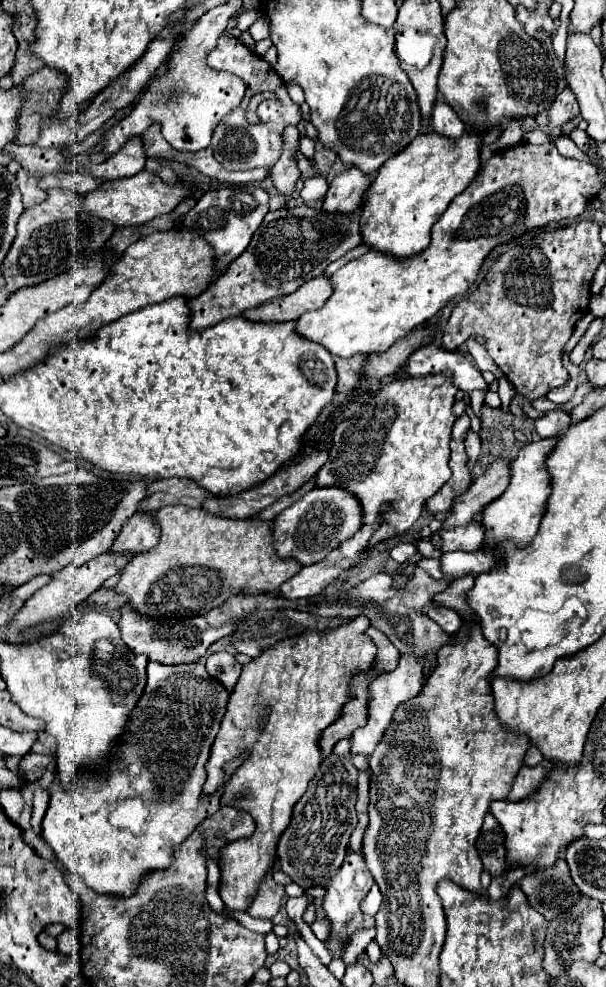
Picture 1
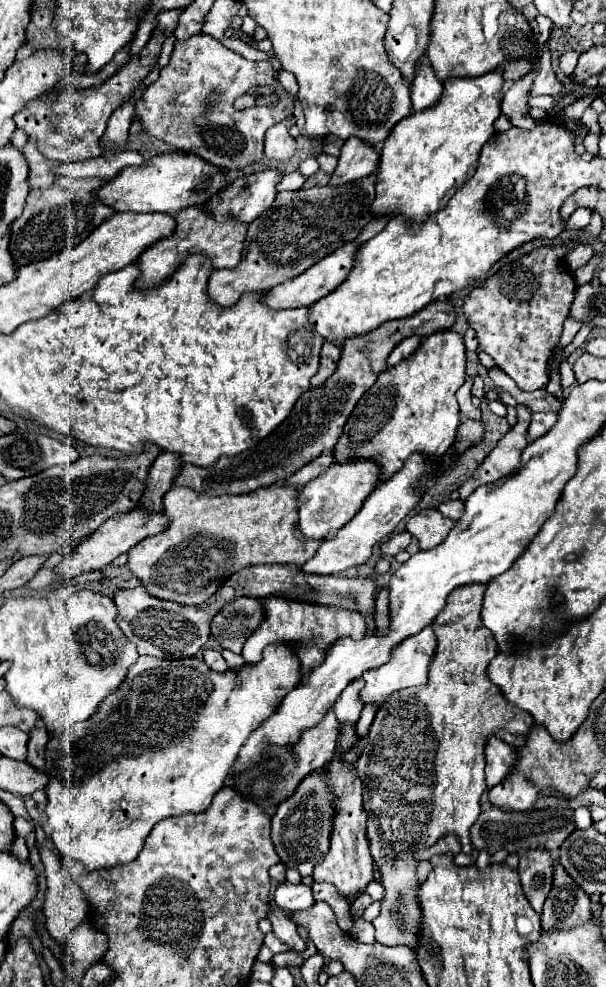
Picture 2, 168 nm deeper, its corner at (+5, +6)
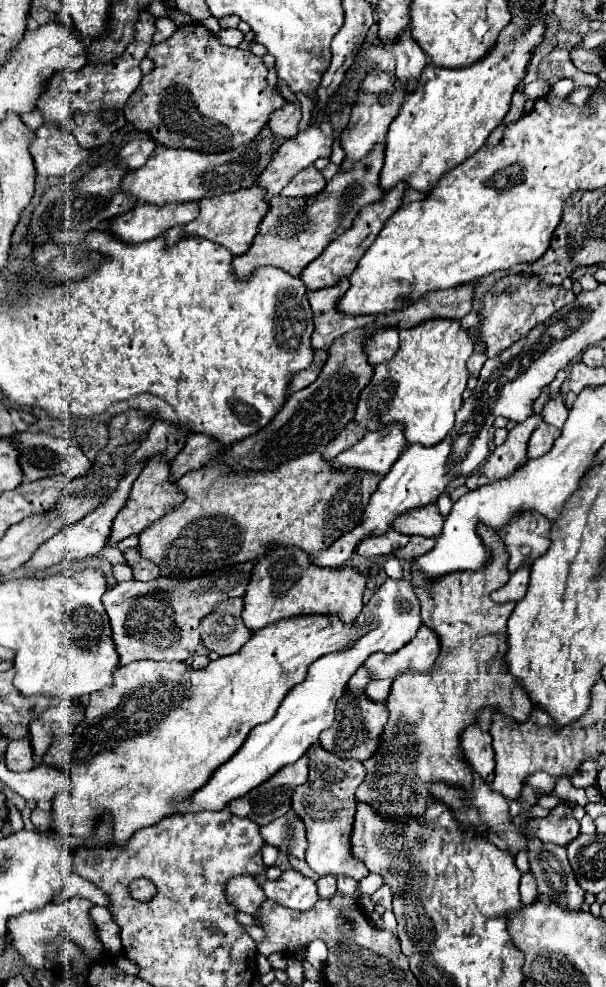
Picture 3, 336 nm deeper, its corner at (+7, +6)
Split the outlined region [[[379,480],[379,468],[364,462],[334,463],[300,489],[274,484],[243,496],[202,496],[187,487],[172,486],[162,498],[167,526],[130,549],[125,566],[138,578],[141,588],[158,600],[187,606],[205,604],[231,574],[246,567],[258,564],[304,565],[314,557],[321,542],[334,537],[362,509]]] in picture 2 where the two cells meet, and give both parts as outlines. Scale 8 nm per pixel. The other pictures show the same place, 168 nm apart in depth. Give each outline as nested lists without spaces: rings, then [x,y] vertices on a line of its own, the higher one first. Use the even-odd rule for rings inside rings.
[[[373,463],[330,465],[325,473],[306,483],[298,492],[298,528],[301,536],[321,542],[334,537],[362,509],[362,504],[379,480],[379,468]]]
[[[274,484],[243,496],[202,496],[187,487],[172,486],[162,498],[167,526],[156,535],[144,538],[130,549],[125,566],[138,578],[141,588],[158,600],[179,605],[205,604],[221,589],[231,574],[246,567],[265,565],[302,566],[312,559],[321,541],[307,540],[298,528],[299,488]]]

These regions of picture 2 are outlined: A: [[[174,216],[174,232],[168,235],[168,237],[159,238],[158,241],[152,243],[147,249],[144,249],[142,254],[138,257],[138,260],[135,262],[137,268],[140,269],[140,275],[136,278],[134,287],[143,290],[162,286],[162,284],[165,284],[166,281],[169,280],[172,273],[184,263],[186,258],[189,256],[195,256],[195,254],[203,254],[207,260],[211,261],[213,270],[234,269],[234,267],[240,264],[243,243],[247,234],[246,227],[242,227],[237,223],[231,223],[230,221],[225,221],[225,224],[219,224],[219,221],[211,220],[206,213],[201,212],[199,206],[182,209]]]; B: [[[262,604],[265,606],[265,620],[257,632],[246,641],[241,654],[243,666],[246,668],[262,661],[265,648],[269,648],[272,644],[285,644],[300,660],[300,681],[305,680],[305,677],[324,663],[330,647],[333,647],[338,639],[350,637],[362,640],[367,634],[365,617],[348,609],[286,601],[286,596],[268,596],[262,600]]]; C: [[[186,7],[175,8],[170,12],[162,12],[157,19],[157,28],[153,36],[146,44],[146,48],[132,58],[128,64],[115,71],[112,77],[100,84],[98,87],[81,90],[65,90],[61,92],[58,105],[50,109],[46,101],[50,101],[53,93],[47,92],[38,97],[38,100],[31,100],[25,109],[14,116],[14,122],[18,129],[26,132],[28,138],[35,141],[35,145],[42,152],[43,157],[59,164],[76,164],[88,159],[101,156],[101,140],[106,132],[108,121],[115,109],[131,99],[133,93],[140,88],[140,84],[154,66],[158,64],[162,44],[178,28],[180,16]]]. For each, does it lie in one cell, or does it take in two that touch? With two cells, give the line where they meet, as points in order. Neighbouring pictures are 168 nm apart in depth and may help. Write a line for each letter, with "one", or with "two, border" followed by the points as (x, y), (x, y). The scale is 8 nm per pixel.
A: one
B: one
C: one

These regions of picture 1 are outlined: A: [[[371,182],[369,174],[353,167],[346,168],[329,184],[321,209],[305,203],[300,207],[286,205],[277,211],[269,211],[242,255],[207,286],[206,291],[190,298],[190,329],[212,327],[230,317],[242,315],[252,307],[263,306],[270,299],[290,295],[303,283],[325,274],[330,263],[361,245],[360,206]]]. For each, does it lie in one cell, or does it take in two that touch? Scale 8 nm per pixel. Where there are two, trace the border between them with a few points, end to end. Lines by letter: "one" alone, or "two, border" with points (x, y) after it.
A: two, border (322, 208), (331, 212), (339, 211), (341, 213), (352, 212), (359, 208)

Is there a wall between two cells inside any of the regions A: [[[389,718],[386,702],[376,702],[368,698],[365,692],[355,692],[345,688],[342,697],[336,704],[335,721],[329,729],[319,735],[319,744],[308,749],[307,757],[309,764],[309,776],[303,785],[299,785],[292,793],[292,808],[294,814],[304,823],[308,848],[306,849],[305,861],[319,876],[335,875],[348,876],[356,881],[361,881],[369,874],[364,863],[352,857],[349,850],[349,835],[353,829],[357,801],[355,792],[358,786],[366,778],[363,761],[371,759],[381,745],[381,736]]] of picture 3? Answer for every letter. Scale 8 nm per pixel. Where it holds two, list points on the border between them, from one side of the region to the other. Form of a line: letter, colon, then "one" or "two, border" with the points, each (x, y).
A: two, border (318, 744), (340, 758), (355, 758), (362, 762)

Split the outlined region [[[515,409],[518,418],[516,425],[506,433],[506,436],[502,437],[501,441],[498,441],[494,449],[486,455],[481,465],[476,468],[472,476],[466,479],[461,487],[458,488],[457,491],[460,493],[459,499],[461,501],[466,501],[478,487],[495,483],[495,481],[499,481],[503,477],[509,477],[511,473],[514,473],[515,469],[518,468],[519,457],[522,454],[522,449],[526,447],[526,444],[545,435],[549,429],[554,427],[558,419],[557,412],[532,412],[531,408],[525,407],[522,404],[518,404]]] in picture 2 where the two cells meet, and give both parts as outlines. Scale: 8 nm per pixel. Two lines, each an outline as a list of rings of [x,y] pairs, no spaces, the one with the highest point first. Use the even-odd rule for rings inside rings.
[[[518,404],[516,425],[498,441],[494,449],[486,455],[476,471],[458,488],[460,500],[466,501],[471,493],[482,485],[495,483],[503,477],[509,477],[518,468],[522,449],[526,447],[527,431],[530,425],[531,408]]]
[[[532,412],[527,431],[527,441],[535,441],[554,427],[558,417],[557,412]]]

